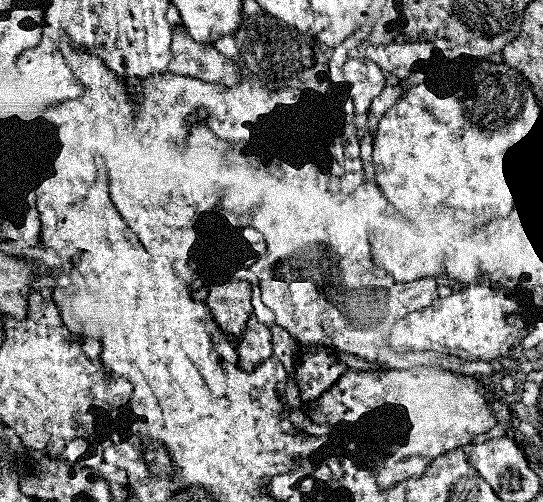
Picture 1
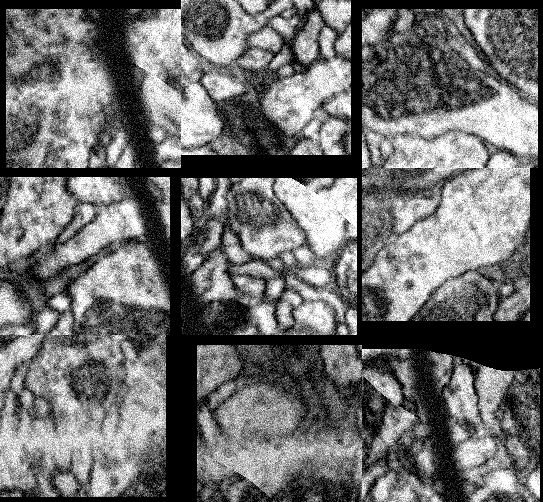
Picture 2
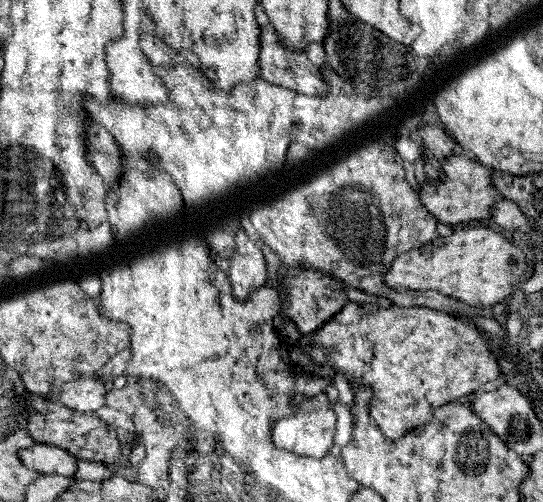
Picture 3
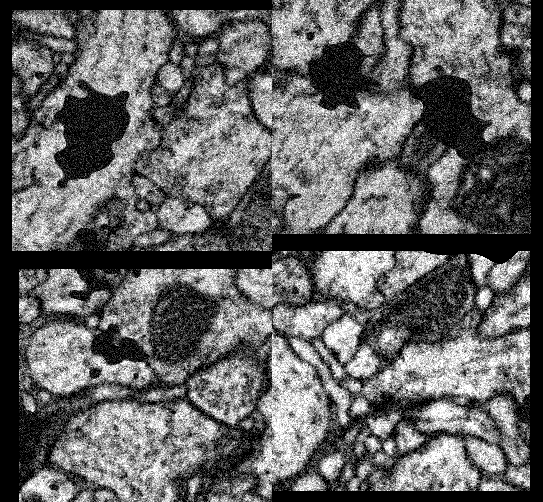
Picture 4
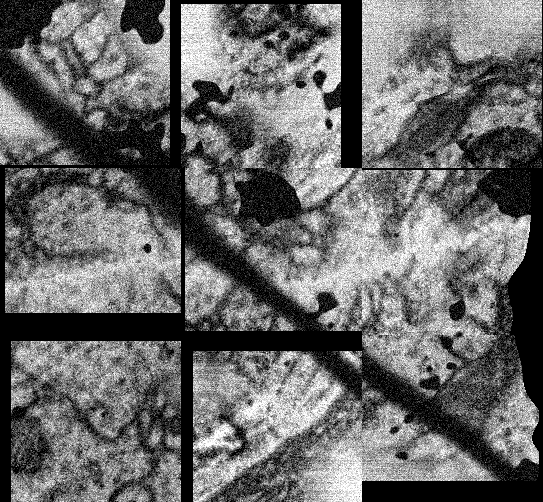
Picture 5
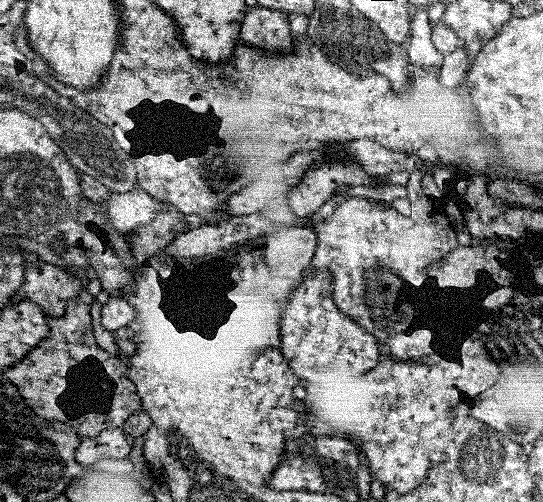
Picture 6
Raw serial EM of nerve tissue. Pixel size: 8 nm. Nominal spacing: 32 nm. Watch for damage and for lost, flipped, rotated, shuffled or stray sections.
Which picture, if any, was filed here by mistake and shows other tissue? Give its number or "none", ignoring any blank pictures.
2

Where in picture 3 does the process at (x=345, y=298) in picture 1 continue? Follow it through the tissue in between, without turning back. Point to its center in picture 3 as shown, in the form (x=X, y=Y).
(x=358, y=211)

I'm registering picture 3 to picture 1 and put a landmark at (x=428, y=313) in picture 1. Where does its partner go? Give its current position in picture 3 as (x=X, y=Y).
(x=429, y=251)

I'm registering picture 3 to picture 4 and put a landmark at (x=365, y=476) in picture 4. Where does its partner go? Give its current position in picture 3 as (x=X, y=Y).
(x=406, y=159)

